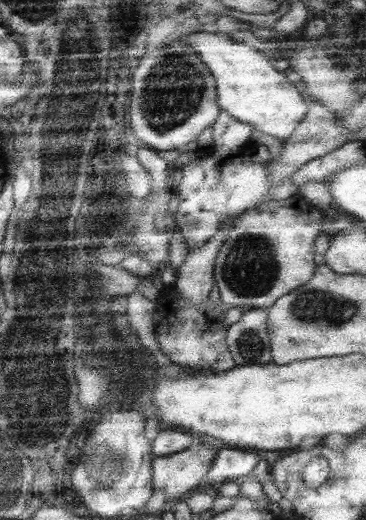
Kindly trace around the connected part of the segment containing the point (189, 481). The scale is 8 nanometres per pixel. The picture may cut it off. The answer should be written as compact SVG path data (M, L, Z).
M193 444L185 452L157 458L153 460L153 472L155 472L155 490L165 490L169 500L185 500L195 488L203 486L203 478L207 476L211 462L219 450L209 444Z

